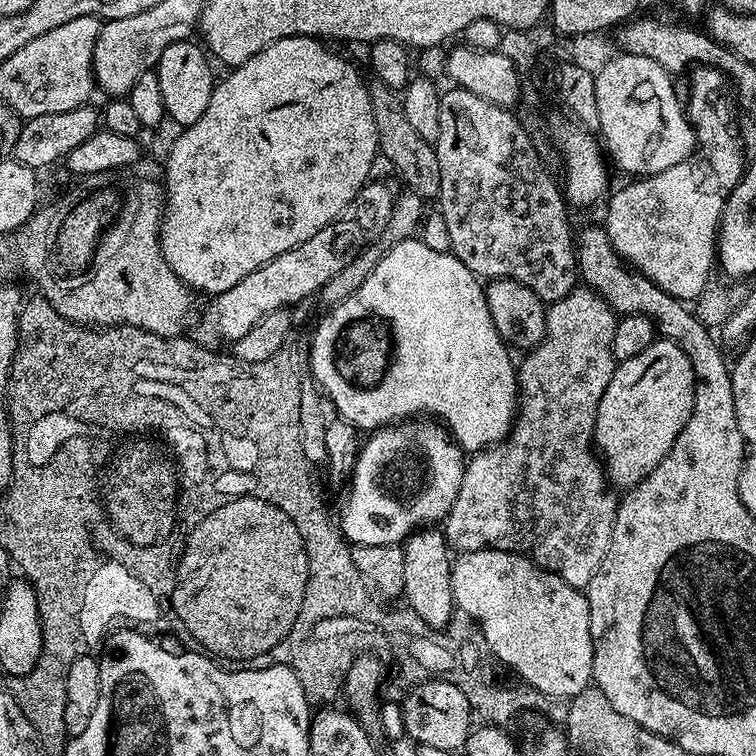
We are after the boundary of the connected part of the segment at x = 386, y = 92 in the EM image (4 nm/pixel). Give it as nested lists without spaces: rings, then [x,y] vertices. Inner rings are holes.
[[[373,79],[368,84],[368,97],[374,114],[374,130],[376,131],[376,142],[379,155],[385,156],[392,163],[393,169],[404,179],[403,187],[407,191],[418,194],[426,202],[432,202],[440,195],[442,186],[442,170],[438,170],[438,154],[435,147],[428,144],[410,126],[406,119],[406,110],[402,110],[402,99],[397,89],[390,88],[381,80]]]

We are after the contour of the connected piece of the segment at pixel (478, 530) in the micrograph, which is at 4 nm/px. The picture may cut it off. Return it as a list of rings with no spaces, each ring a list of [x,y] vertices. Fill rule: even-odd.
[[[577,286],[570,294],[566,294],[560,300],[551,301],[546,308],[546,330],[539,344],[527,353],[524,361],[518,364],[518,407],[516,418],[512,422],[512,429],[508,437],[497,444],[491,444],[481,452],[471,453],[470,459],[464,466],[462,486],[458,490],[458,498],[454,498],[454,506],[450,506],[447,516],[442,521],[442,531],[449,549],[457,553],[473,552],[483,548],[497,548],[503,552],[518,552],[522,556],[533,560],[539,568],[545,568],[547,572],[558,574],[570,586],[584,590],[587,589],[590,578],[598,570],[602,558],[606,558],[606,550],[610,546],[610,534],[614,530],[614,518],[616,517],[617,493],[610,483],[601,457],[594,451],[594,426],[598,414],[598,402],[602,402],[602,394],[606,394],[606,386],[610,386],[614,357],[612,354],[612,335],[616,329],[617,313],[607,304],[597,292],[593,292],[587,286]]]

